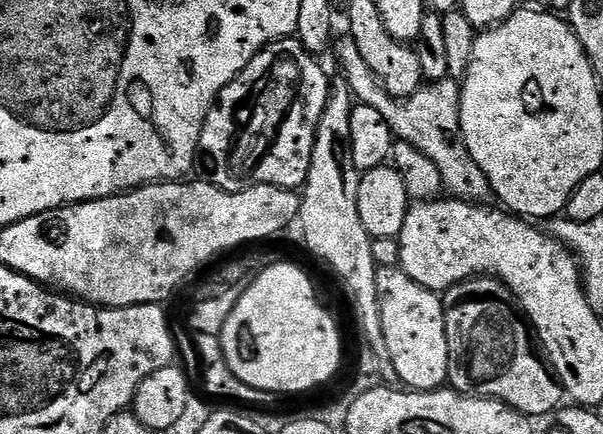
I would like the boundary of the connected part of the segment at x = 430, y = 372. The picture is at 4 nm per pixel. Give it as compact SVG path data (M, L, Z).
M399 267L378 269L377 286L379 287L379 307L383 319L383 339L387 339L387 351L397 372L397 381L406 390L419 393L430 393L433 389L442 388L449 380L445 307L442 298L434 290L415 283L415 279L411 279L411 275L407 275Z

